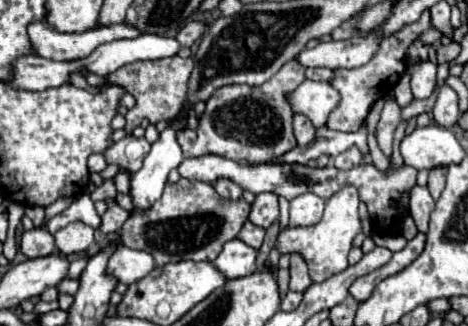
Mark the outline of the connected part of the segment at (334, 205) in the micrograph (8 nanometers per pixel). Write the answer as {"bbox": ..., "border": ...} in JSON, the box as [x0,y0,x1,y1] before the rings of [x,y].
{"bbox":[277,186,361,282],"border":[[[343,186],[339,192],[335,192],[327,202],[325,202],[325,212],[323,218],[307,228],[285,228],[281,230],[277,238],[277,248],[279,252],[301,252],[307,266],[309,266],[309,276],[313,282],[323,282],[347,268],[347,254],[353,246],[355,236],[361,232],[361,222],[359,222],[359,192],[353,186]]]}

